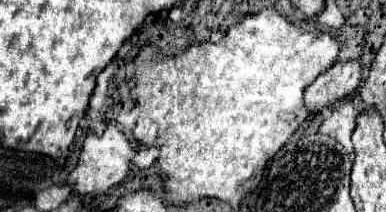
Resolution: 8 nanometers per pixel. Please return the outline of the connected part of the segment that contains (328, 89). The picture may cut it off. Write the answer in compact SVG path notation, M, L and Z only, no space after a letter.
M359 60L337 62L333 68L319 74L305 88L305 104L309 112L317 114L327 106L335 104L339 98L353 94L361 84L361 74L363 70Z

